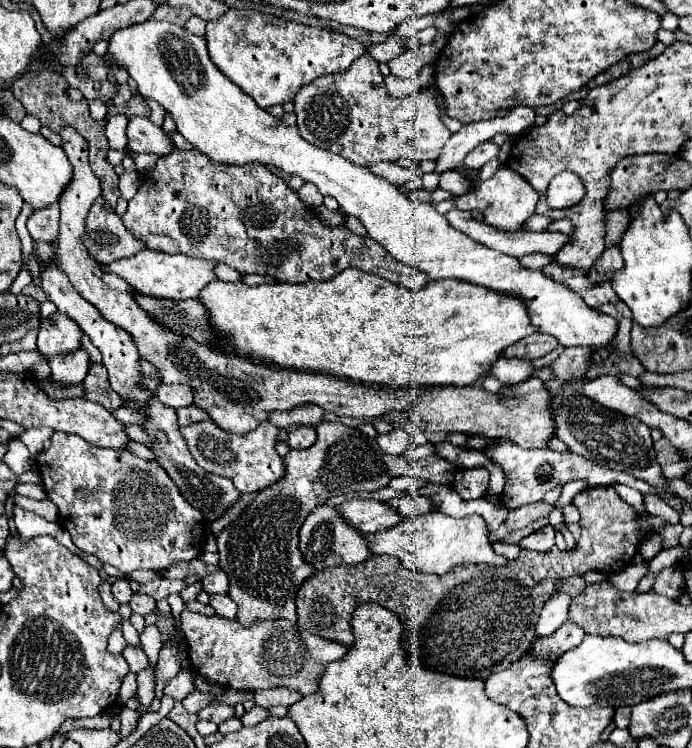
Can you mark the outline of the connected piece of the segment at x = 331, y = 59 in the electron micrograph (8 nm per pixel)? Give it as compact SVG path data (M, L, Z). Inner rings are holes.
M228 9L220 19L208 21L206 25L206 43L210 51L210 59L214 65L232 81L236 83L242 91L246 91L258 107L266 109L272 105L284 105L296 97L296 93L312 83L320 75L328 73L340 73L346 71L354 59L358 59L366 49L360 41L338 33L330 29L320 29L320 27L306 27L294 21L284 21L280 17L272 15L262 15L256 11L236 11Z

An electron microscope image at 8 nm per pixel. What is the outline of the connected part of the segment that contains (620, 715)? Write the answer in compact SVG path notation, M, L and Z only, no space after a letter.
M624 706L615 710L613 721L621 729L627 729L630 724L631 707Z

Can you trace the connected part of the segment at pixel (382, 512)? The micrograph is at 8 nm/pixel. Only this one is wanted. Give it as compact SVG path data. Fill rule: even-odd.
M348 499L336 509L344 521L348 521L348 525L352 525L362 535L390 529L402 519L402 515L398 515L392 507L374 499Z

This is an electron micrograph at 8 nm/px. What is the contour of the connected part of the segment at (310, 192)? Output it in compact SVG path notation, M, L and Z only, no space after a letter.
M304 183L300 189L298 189L298 195L304 205L308 205L311 208L318 208L323 204L324 197L321 193L318 193L318 187L312 183Z

